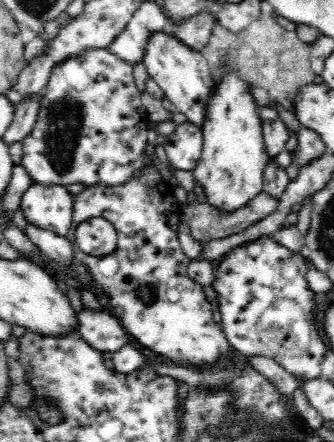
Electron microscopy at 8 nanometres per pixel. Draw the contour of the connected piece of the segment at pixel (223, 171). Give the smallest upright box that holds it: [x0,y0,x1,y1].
[193,70,269,213]

